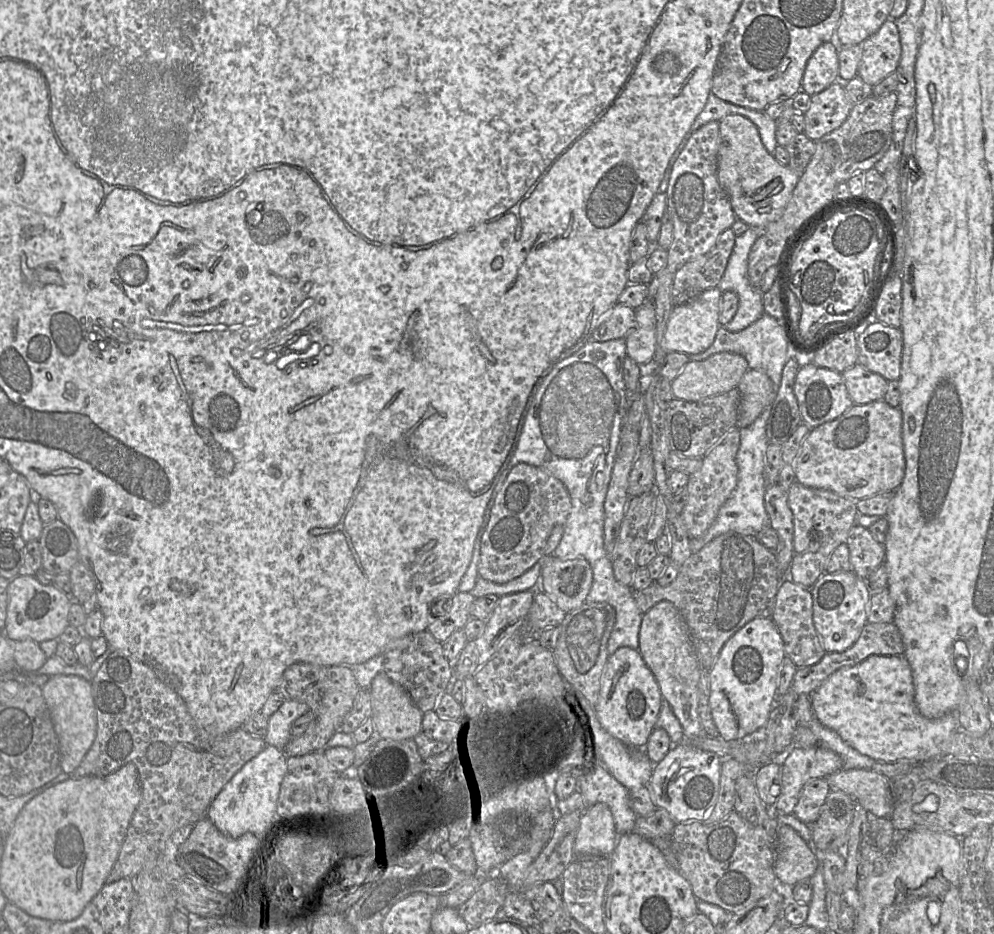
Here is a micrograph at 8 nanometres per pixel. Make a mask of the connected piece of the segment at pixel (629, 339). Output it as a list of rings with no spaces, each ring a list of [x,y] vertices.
[[[648,300],[635,311],[634,327],[625,337],[627,356],[642,367],[649,367],[654,362],[658,346],[653,301]]]

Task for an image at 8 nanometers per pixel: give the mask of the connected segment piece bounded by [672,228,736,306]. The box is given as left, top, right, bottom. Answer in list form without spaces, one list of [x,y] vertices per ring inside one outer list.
[[[731,228],[723,231],[706,254],[688,261],[675,273],[672,302],[680,306],[707,289],[717,287],[723,277],[736,235]]]

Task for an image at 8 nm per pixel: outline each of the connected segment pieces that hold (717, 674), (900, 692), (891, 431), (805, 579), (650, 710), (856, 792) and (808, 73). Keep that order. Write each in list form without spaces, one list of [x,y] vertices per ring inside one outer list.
[[[770,618],[751,620],[725,643],[715,664],[708,670],[708,678],[712,718],[726,741],[740,740],[764,728],[777,695],[778,670],[785,656],[782,636]]]
[[[871,655],[854,666],[843,667],[834,672],[812,692],[810,700],[818,721],[836,732],[846,744],[861,754],[879,762],[909,760],[921,763],[943,756],[941,745],[951,734],[959,730],[959,724],[955,713],[932,719],[922,716],[914,696],[912,670],[904,656]]]
[[[884,400],[864,405],[854,404],[835,420],[810,429],[797,457],[797,481],[806,487],[830,490],[854,501],[896,491],[905,475],[902,426],[900,408],[892,407]]]
[[[824,543],[816,552],[797,553],[791,563],[791,580],[810,589],[815,582],[827,573],[829,556],[837,545]]]
[[[620,647],[610,654],[600,678],[595,710],[601,725],[624,745],[645,747],[655,728],[663,697],[659,685],[638,649]]]
[[[841,770],[825,778],[832,792],[843,792],[853,797],[867,812],[878,818],[888,818],[893,808],[890,781],[872,770]]]
[[[835,41],[825,42],[809,58],[801,85],[810,96],[818,94],[832,83],[840,81],[839,48]]]

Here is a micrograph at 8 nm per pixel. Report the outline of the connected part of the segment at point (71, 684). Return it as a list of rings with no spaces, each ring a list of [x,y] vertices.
[[[57,675],[50,677],[41,691],[58,738],[61,768],[66,774],[72,774],[96,737],[97,719],[91,683],[75,675]]]

